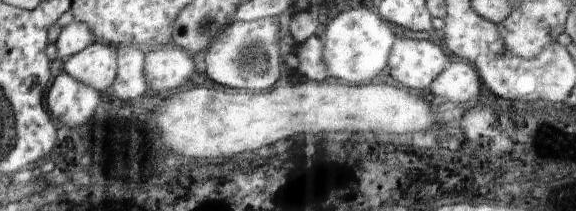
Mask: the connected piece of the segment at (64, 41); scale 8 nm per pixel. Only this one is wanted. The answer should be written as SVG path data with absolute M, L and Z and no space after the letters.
M74 20L62 29L62 35L57 39L57 55L64 62L84 51L94 43L91 27L87 23Z

